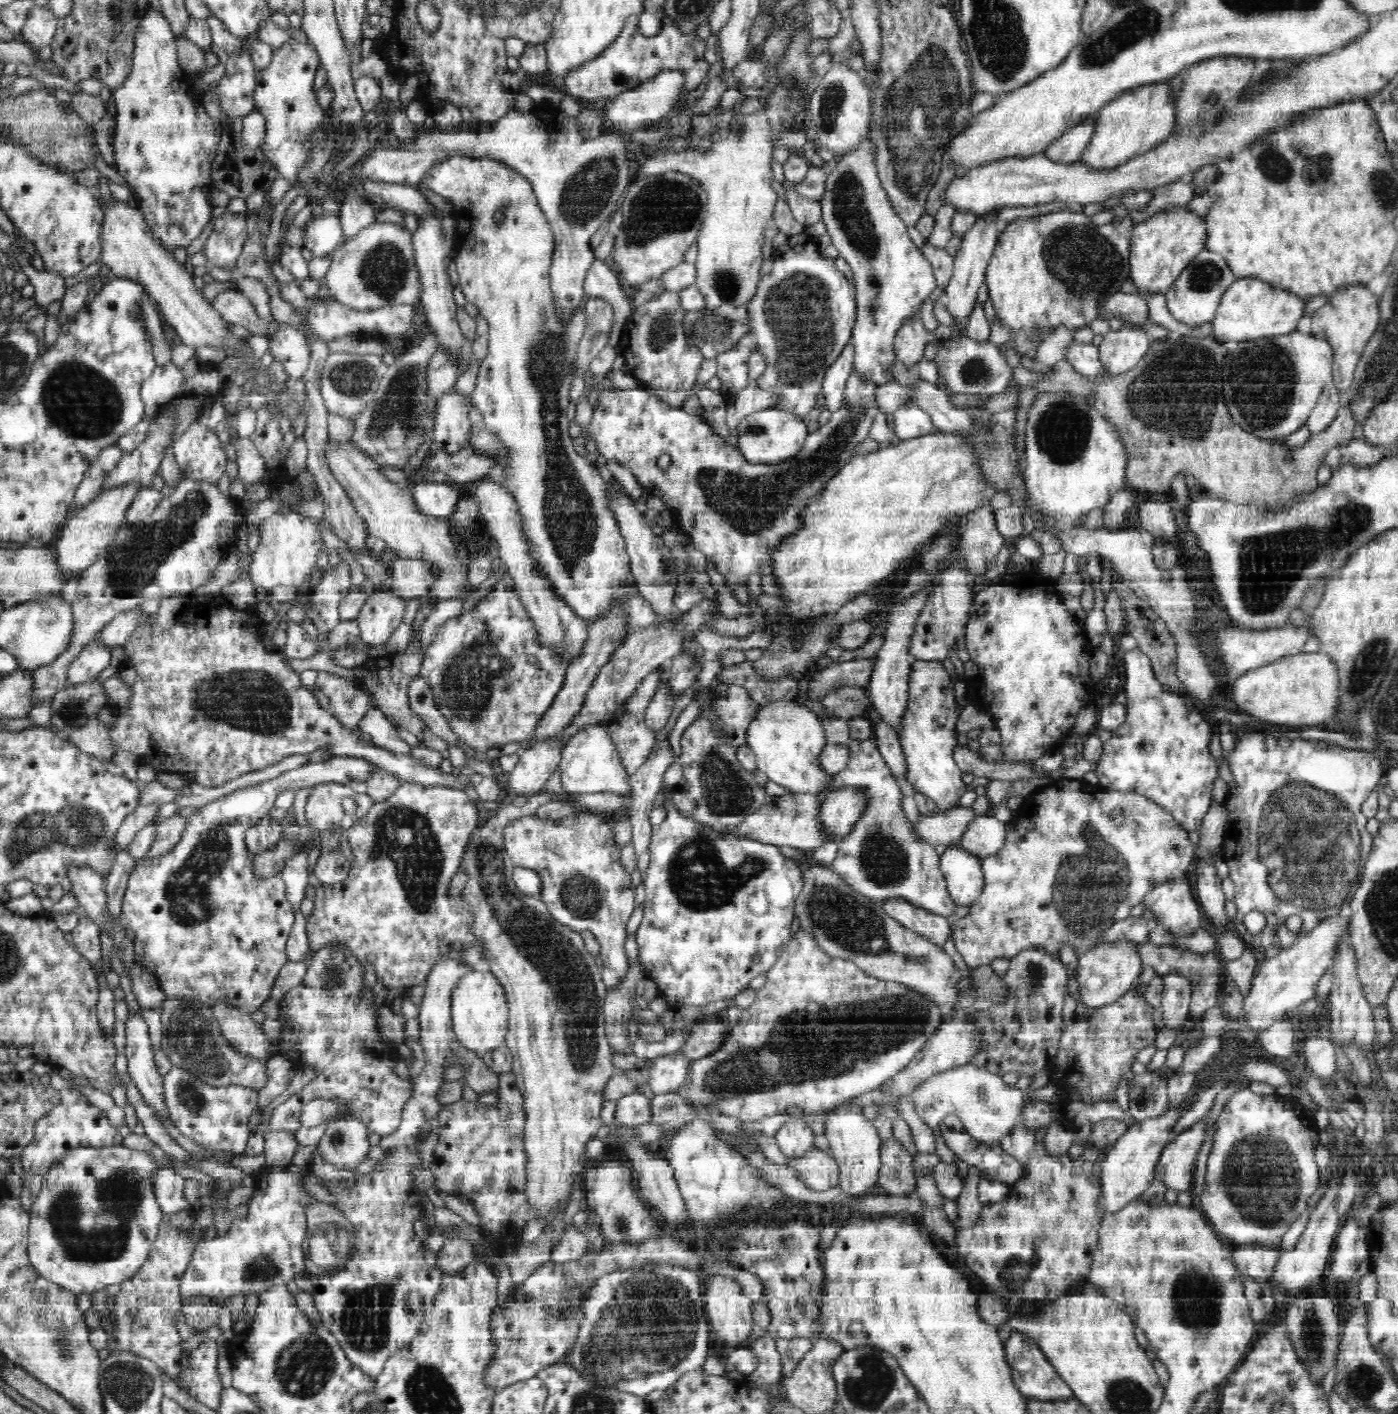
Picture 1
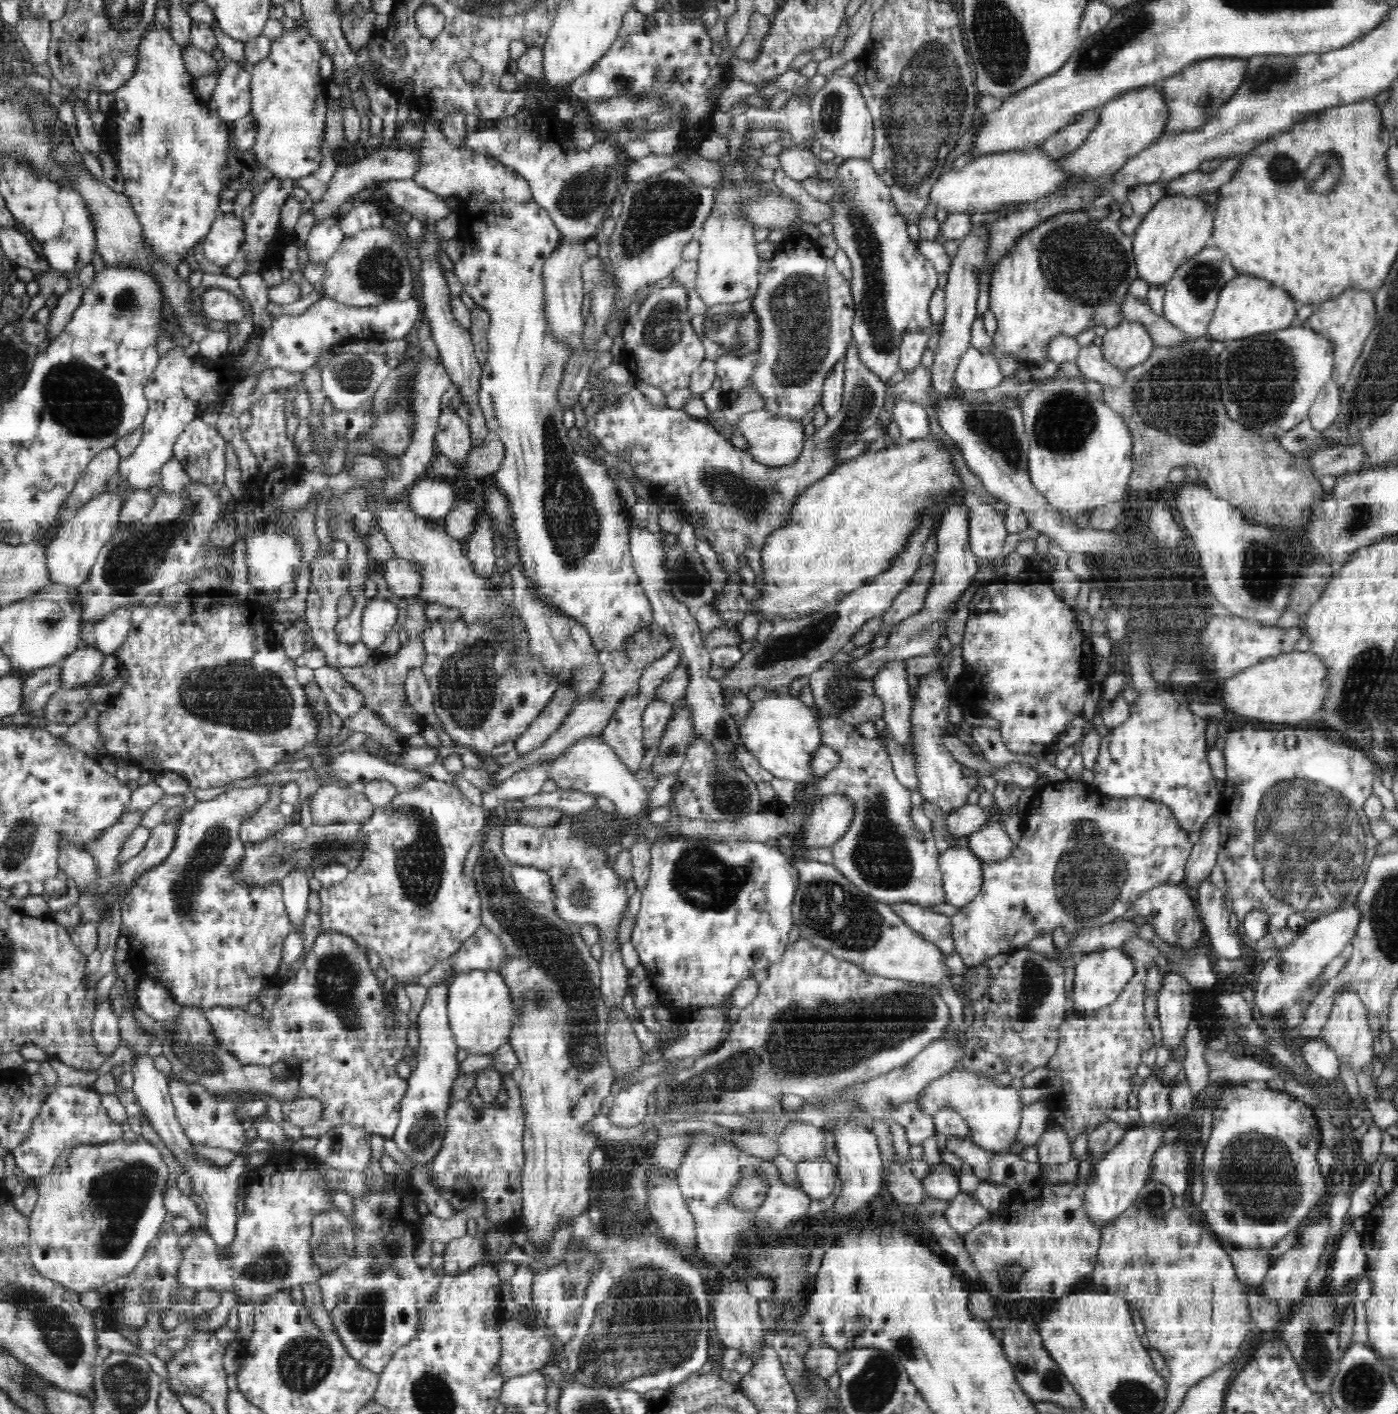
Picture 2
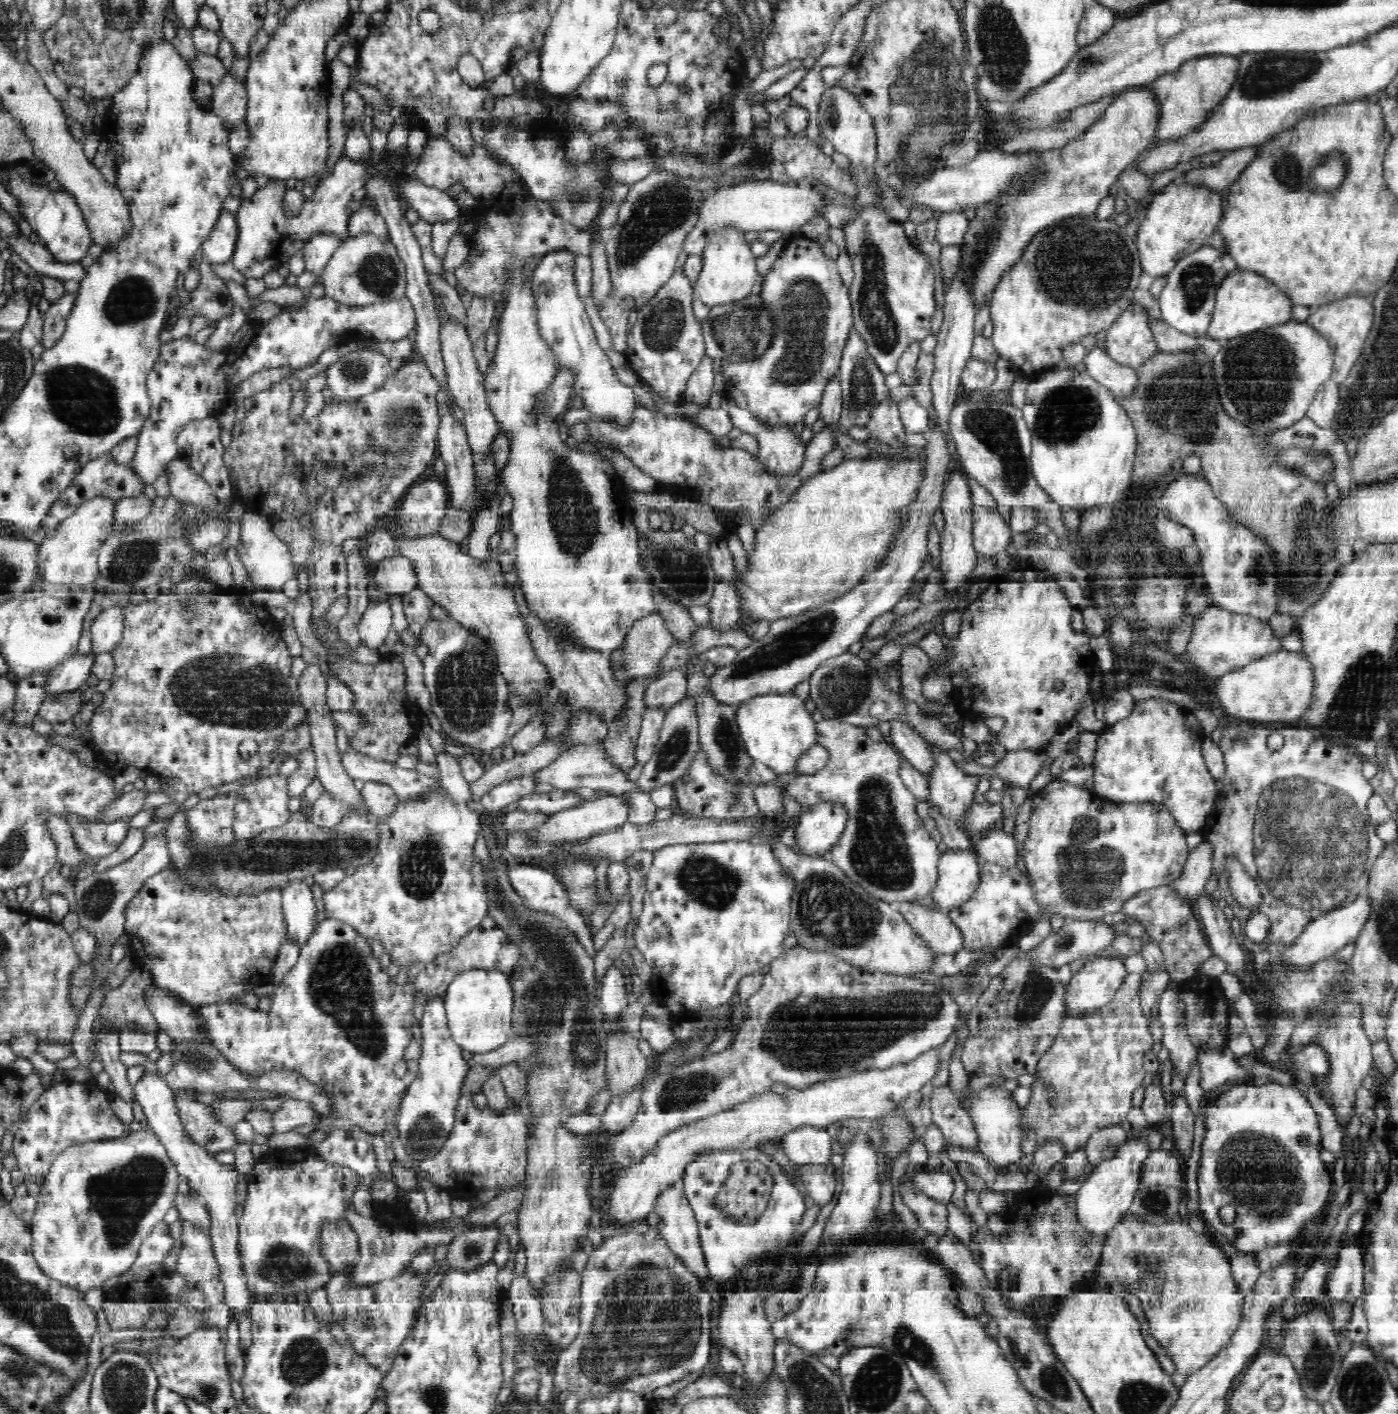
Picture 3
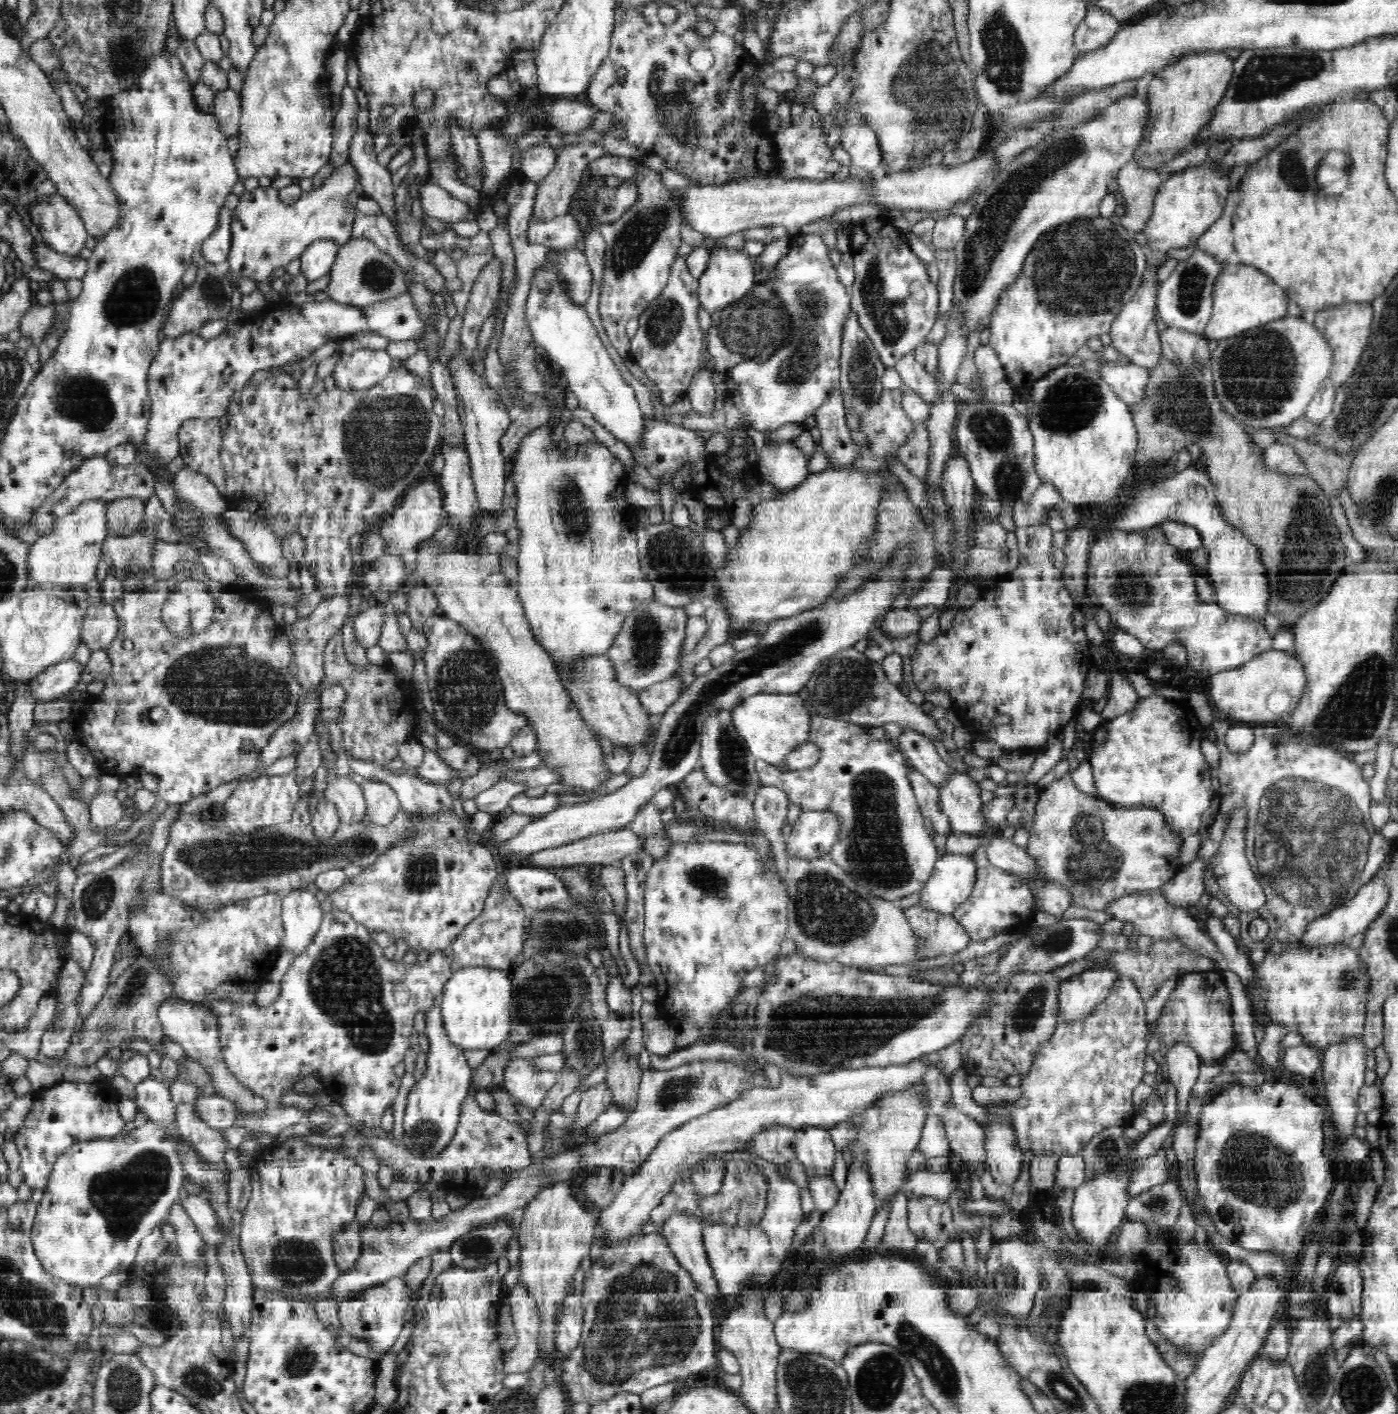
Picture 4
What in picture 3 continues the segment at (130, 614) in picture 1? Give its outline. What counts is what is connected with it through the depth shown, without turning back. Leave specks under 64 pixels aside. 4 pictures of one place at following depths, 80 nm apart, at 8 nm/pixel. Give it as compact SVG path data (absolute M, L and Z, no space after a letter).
M104 607L90 627L93 651L111 652L117 646L123 632L123 614L118 607Z

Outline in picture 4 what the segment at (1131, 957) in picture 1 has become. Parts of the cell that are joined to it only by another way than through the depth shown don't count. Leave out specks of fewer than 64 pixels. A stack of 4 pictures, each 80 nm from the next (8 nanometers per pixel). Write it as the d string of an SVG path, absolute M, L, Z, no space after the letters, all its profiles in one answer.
M1092 968L1078 976L1072 976L1061 982L1058 990L1058 1014L1061 1022L1080 1022L1110 996L1114 982L1120 978L1112 968Z

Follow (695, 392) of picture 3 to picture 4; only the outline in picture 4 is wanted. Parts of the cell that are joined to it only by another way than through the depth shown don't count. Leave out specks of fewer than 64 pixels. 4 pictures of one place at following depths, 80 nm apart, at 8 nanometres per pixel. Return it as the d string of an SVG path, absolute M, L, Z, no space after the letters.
M708 354L706 357L707 365L695 372L685 394L690 399L692 410L696 412L707 413L714 410L714 403L716 403L714 386L716 384L712 381L711 361L712 358Z

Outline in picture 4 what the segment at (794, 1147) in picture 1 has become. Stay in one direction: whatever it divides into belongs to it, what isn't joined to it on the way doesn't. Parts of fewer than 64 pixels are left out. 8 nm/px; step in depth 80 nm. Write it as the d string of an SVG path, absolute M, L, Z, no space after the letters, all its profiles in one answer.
M805 1125L797 1129L797 1160L806 1168L807 1176L831 1176L836 1159L836 1148L825 1127Z

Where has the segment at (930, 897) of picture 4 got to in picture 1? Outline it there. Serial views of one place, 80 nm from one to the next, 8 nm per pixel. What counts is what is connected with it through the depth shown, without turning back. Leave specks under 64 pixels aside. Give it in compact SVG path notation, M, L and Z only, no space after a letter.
M948 846L939 856L939 869L947 884L947 892L957 906L970 906L985 884L982 861L960 846Z

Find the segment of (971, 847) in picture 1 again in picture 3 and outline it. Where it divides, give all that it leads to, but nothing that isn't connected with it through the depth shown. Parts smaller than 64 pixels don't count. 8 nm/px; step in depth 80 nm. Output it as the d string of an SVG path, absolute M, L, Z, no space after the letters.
M1000 826L988 831L980 842L974 844L977 856L986 862L1004 866L1006 868L1016 868L1016 840L1013 833L1006 833Z

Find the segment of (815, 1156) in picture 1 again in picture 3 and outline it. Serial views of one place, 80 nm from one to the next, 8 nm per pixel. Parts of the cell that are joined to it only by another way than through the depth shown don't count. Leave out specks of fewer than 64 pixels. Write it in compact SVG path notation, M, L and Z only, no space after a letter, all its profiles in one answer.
M802 1165L799 1169L799 1180L803 1183L802 1189L808 1193L808 1197L814 1200L816 1206L822 1208L830 1203L836 1194L835 1170L833 1166Z

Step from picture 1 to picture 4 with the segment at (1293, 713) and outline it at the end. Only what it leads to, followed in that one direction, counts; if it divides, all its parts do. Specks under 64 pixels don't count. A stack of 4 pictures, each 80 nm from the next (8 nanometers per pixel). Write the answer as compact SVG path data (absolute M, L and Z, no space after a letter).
M1272 649L1258 654L1243 666L1214 674L1210 694L1219 711L1246 724L1250 720L1264 723L1290 715L1298 707L1306 685L1306 674L1298 659L1286 651Z

